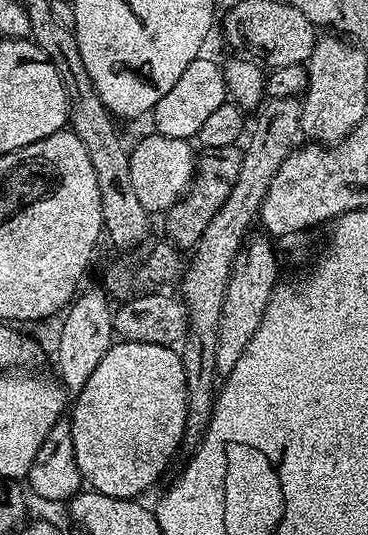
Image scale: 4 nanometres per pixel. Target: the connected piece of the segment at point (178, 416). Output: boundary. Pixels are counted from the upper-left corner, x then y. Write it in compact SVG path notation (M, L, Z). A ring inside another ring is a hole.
M118 341L107 352L107 356L103 356L103 360L99 360L99 365L95 368L95 372L91 372L91 376L87 376L87 384L83 384L83 388L75 396L74 402L77 403L73 406L73 416L68 419L68 422L71 434L74 437L75 460L78 461L82 479L103 496L140 499L144 490L151 489L164 476L165 469L169 466L169 461L177 454L177 449L182 449L185 440L187 412L189 411L187 408L187 376L183 376L183 360L180 353L172 346Z

